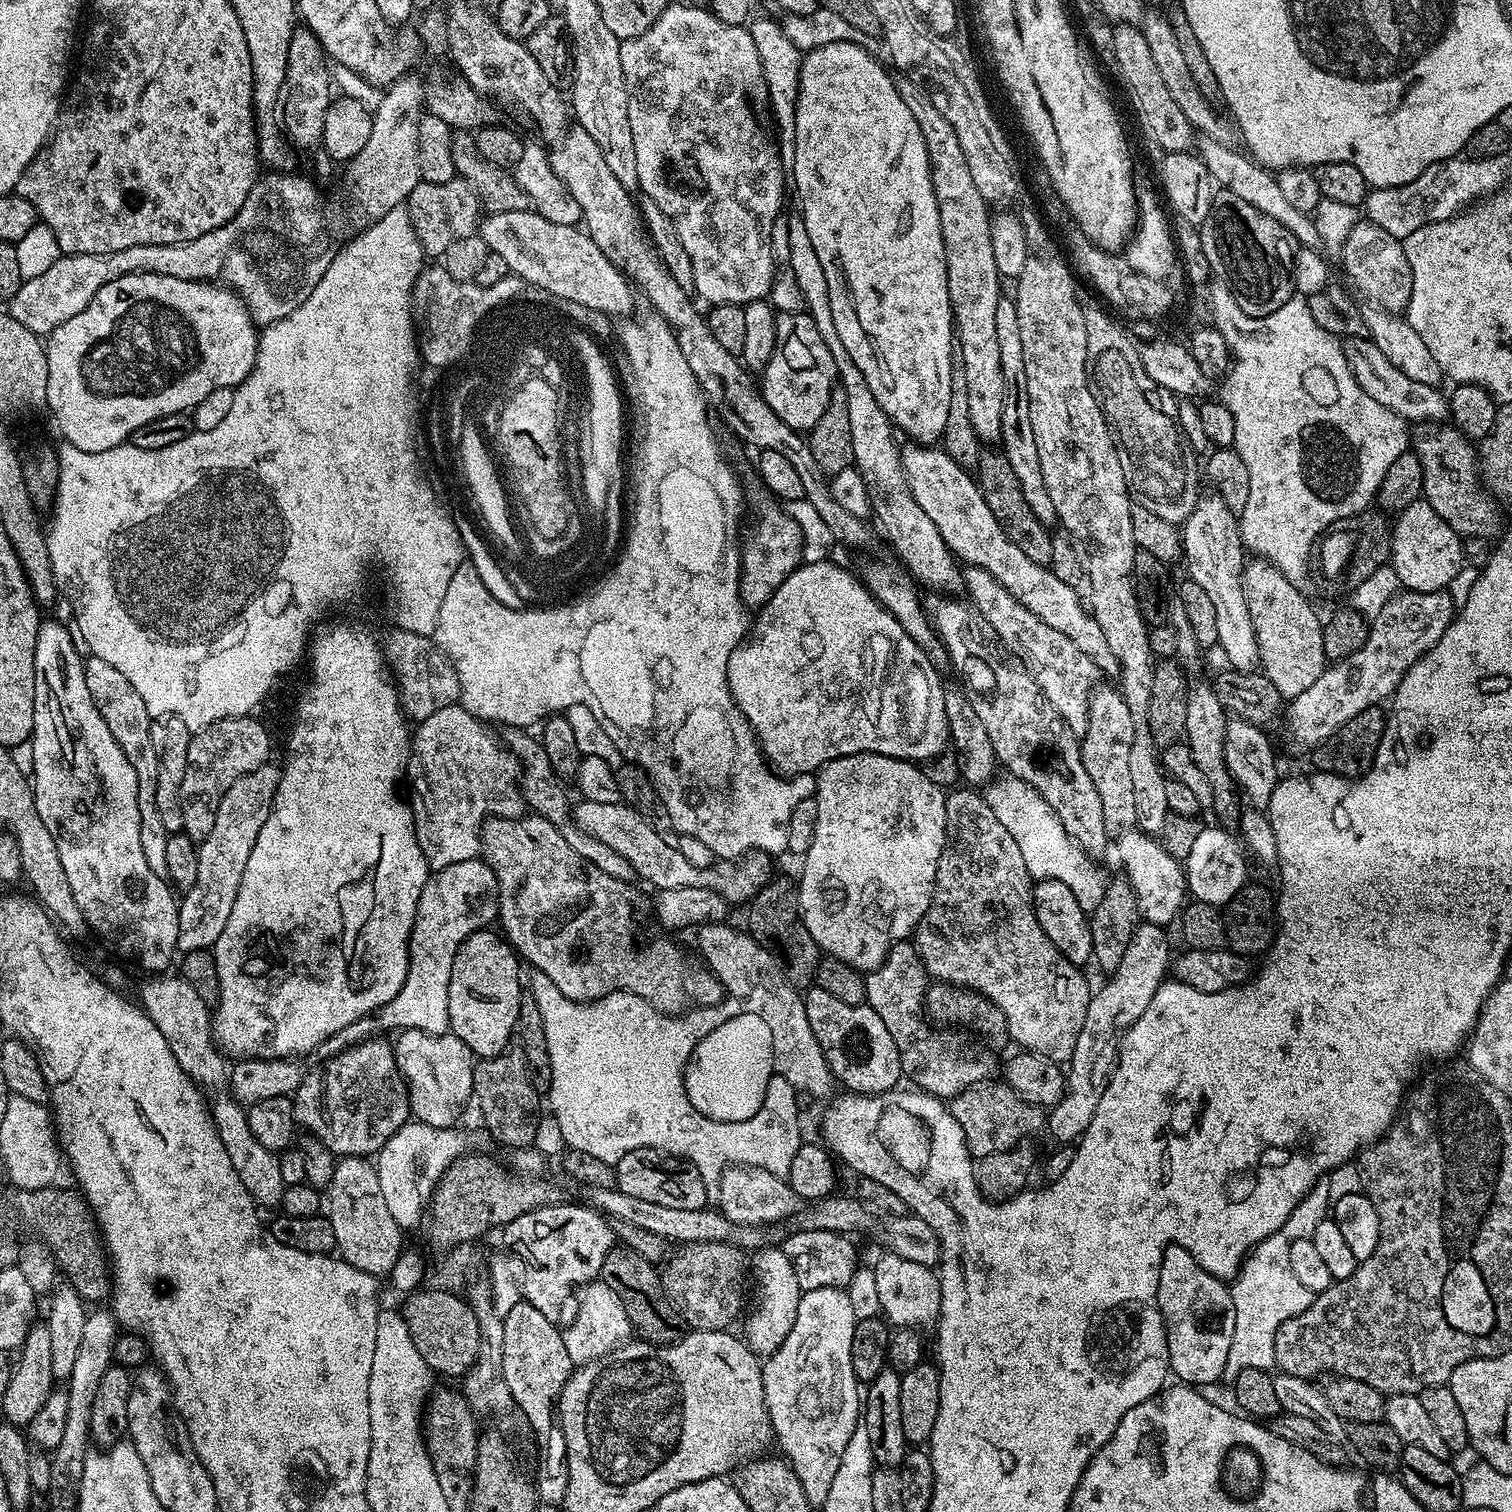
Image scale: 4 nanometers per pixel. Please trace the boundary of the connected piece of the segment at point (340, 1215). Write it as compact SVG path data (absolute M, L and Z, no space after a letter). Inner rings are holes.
M358 1156L337 1159L326 1189L326 1215L330 1226L334 1226L335 1251L339 1259L377 1278L389 1275L405 1249L406 1232L390 1214L379 1192L378 1174L367 1159Z

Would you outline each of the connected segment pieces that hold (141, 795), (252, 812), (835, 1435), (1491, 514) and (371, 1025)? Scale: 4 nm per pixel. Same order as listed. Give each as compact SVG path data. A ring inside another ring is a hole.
M89 655L84 662L86 687L90 690L90 698L94 698L94 706L98 706L98 714L110 726L114 734L114 742L122 746L122 754L130 758L130 766L134 766L134 774L138 774L138 814L140 815L140 833L142 834L142 854L146 854L146 866L154 870L154 874L167 877L166 842L169 833L162 823L162 814L158 814L156 787L158 786L158 754L154 750L154 742L150 738L153 716L146 710L146 702L142 702L142 694L126 682L126 674L114 670L110 662L102 662L102 658Z
M269 762L258 766L258 770L250 770L250 774L242 774L226 794L222 794L222 802L218 802L218 814L214 818L214 826L210 834L198 845L198 878L194 878L194 886L183 893L178 910L178 942L177 949L181 953L215 949L226 921L230 918L230 910L234 910L234 898L238 898L238 886L242 882L242 870L246 870L246 862L250 859L250 850L254 850L254 842L258 842L258 830L266 826L266 818L272 813L272 799L280 781L280 768Z
M819 1287L818 1290L803 1291L799 1298L798 1311L795 1314L790 1334L778 1346L776 1352L769 1355L762 1364L762 1386L775 1443L777 1445L780 1443L780 1448L784 1451L783 1459L792 1467L794 1474L798 1474L798 1482L802 1482L802 1490L808 1501L814 1506L823 1506L826 1502L826 1497L830 1494L830 1486L834 1482L834 1473L838 1471L838 1465L842 1462L842 1450L846 1450L846 1442L850 1442L850 1434L854 1434L856 1425L862 1420L862 1384L854 1374L854 1362L850 1362L850 1346L854 1346L854 1326L858 1313L847 1292L844 1288L836 1287Z
M1420 422L1415 428L1410 436L1410 448L1416 453L1418 462L1422 462L1423 499L1434 506L1438 518L1442 518L1461 538L1495 537L1502 528L1502 509L1480 482L1478 452L1473 441L1463 436L1455 426L1445 426L1440 422Z
M473 858L470 861L457 862L446 869L433 871L428 877L426 886L422 886L422 894L418 898L418 910L414 914L414 926L408 943L408 973L406 982L402 982L402 990L398 990L396 997L383 1004L381 1008L375 1008L368 1015L358 1018L358 1022L350 1022L350 1026L338 1030L338 1034L326 1038L326 1042L322 1042L316 1047L315 1059L318 1058L317 1061L320 1062L329 1060L330 1057L344 1052L347 1048L361 1044L363 1040L371 1040L381 1034L388 1034L384 1032L396 1034L405 1028L422 1030L431 1036L445 1035L449 1031L450 970L454 966L454 958L458 954L462 942L466 942L466 938L470 938L470 934L487 929L491 925L488 923L491 920L493 923L497 919L499 910L500 895L498 894L496 875L483 859Z

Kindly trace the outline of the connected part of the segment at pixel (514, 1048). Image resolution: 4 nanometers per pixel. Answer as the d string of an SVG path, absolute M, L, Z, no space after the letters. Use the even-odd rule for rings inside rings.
M519 1042L509 1043L498 1056L475 1061L472 1069L474 1104L480 1107L483 1127L487 1128L495 1143L505 1144L508 1150L531 1149L536 1140L536 1100L538 1093L530 1086L528 1071L524 1069L524 1055Z

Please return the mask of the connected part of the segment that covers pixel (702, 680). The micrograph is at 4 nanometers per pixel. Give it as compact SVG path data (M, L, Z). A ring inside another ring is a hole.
M647 314L647 315L648 315L648 316L644 316L644 317L642 317L642 318L641 318L641 320L636 320L636 321L634 321L634 322L633 322L633 324L628 324L628 325L626 325L626 326L625 326L625 328L624 328L624 329L622 329L622 330L621 330L621 332L620 332L620 344L621 344L621 346L622 346L622 347L624 347L624 356L625 356L625 358L626 358L626 359L628 359L628 368L629 368L629 370L630 370L630 371L632 371L632 380L633 380L633 382L634 382L634 383L636 383L636 392L637 392L637 394L638 394L638 395L640 395L640 404L641 404L641 408L640 408L640 416L641 416L641 418L642 418L642 419L644 419L644 433L642 433L642 434L641 434L641 436L640 436L640 441L638 441L638 442L637 442L637 444L636 444L636 448L634 448L634 451L633 451L633 452L632 452L632 453L631 453L631 455L632 455L632 457L634 457L634 459L636 459L636 464L637 464L637 467L635 467L635 469L636 469L636 481L638 481L638 489L639 489L639 491L638 491L638 492L636 492L636 520L635 520L635 524L633 524L633 530L632 530L632 540L631 540L631 541L629 541L629 553L628 553L628 554L627 554L627 562L626 562L626 566L625 566L625 567L623 567L623 568L621 568L621 569L617 569L617 571L616 571L616 573L615 573L615 575L614 575L614 576L612 576L612 579L610 579L610 580L609 580L609 582L608 582L608 583L607 583L607 584L604 584L604 588L600 588L600 592L596 592L596 596L592 596L592 600L584 600L584 604L576 604L576 608L567 608L567 606L566 606L566 605L565 605L565 604L563 604L563 603L561 603L561 604L560 604L560 605L559 605L559 606L529 606L529 607L525 607L525 608L524 608L524 609L523 609L523 610L521 610L521 609L508 609L508 608L507 608L507 607L506 607L506 606L504 606L504 605L502 605L502 604L500 604L500 603L499 603L499 602L497 602L497 601L496 601L496 600L495 600L495 598L494 598L494 596L493 596L493 594L490 594L490 591L488 591L488 590L486 590L486 586L484 586L484 585L483 585L483 584L482 584L482 579L481 579L481 578L479 578L479 576L478 576L478 571L476 571L476 569L475 569L475 568L474 568L474 566L473 566L473 565L472 565L472 562L471 562L471 560L469 560L469 559L468 559L468 558L465 558L465 560L464 560L464 561L463 561L463 562L462 562L462 563L460 563L460 565L459 565L459 566L458 566L458 570L454 570L454 575L452 575L452 576L451 576L451 578L450 578L450 586L446 586L446 595L445 595L445 596L444 596L444 597L443 597L443 598L442 598L442 610L441 610L441 612L440 612L440 613L438 613L438 626L437 626L437 627L436 627L436 631L435 631L435 633L434 633L434 639L435 639L435 641L436 641L436 645L438 645L438 647L439 647L439 648L440 648L440 649L441 649L441 650L442 650L442 651L444 651L444 652L445 652L445 653L446 653L446 654L447 654L447 655L448 655L448 658L449 658L449 660L451 660L451 661L452 661L452 665L453 665L453 666L454 666L454 670L455 670L455 671L456 671L456 673L457 673L457 674L458 674L458 682L459 682L459 683L460 683L460 699L459 699L459 701L458 701L458 703L459 703L459 705L460 705L460 707L461 707L461 708L464 708L464 709L465 709L465 710L466 710L466 711L467 711L467 712L469 712L469 713L470 713L470 714L474 714L474 715L475 715L475 716L478 716L478 717L480 717L480 719L481 719L481 721L484 721L484 722L490 722L490 721L488 721L488 720L493 720L493 722L494 722L494 723L496 723L496 724L500 724L500 725L499 725L499 726L509 726L509 727L511 727L511 728L524 728L524 727L525 727L525 724L526 724L526 722L524 722L524 704L525 704L525 706L526 706L526 707L528 707L528 708L529 708L529 710L530 710L530 711L532 711L532 712L544 712L544 713L543 713L543 714L560 714L560 713L563 713L563 712L564 712L564 711L565 711L565 710L567 710L567 708L569 708L569 707L570 707L570 706L582 706L582 705L583 705L583 704L584 704L584 705L586 705L586 707L587 707L587 708L588 708L588 709L589 709L589 710L590 710L590 711L591 711L591 712L592 712L592 713L594 713L594 715L596 715L596 716L597 716L597 717L598 717L598 718L599 718L599 719L600 719L600 722L601 722L601 724L603 724L603 725L605 725L605 726L607 726L607 727L608 727L608 728L609 728L609 729L610 729L610 732L611 732L611 735L612 735L612 736L613 736L613 737L614 737L614 743L615 743L615 745L616 745L616 747L617 747L617 749L619 749L619 751L620 751L620 752L621 752L621 753L622 753L622 756L623 756L623 752L624 752L624 756L625 756L625 757L624 757L624 758L623 758L623 759L624 759L624 760L625 760L625 761L628 761L628 762L631 762L631 763L632 763L632 764L634 764L634 765L635 765L635 766L636 766L636 767L638 767L638 768L640 768L640 769L641 769L641 771L643 771L643 772L644 772L644 773L645 773L645 775L647 775L647 776L648 776L648 781L649 781L649 782L651 782L651 784L652 784L652 785L653 785L653 786L654 786L654 790L655 790L655 791L656 791L656 793L657 793L657 794L658 794L658 798L659 798L659 799L660 799L660 801L661 801L661 802L662 802L662 806L666 806L666 814L670 814L670 822L671 822L671 823L672 823L672 827L673 827L673 828L675 828L675 829L676 829L676 831L677 831L677 832L679 832L679 833L680 833L680 835L681 835L681 836L689 836L689 837L690 837L690 838L698 838L698 839L699 839L699 840L701 840L701 841L702 841L702 842L706 842L706 847L707 847L707 848L708 848L708 849L709 849L709 850L714 850L714 854L715 854L715 855L716 855L716 857L718 857L718 858L719 858L719 859L720 859L720 860L735 860L735 859L737 859L737 858L739 858L739 857L741 857L741 856L744 856L744 855L745 855L745 854L746 854L746 853L748 853L748 852L754 852L754 851L757 851L757 849L759 849L759 851L761 851L761 852L767 852L767 853L768 853L768 855L769 855L769 856L771 856L771 857L773 857L773 858L776 858L776 857L779 857L779 856L778 856L778 854L779 854L779 852L782 852L782 854L784 854L784 853L787 853L787 852L788 852L788 827L789 827L789 826L790 826L790 814L794 814L794 806L798 806L798 802L802 802L802 801L803 801L803 800L806 800L806 799L809 799L809 798L812 798L812 797L815 797L815 795L816 795L816 778L815 778L815 775L812 775L812 774L809 774L809 775L807 775L807 776L798 776L798 777L795 777L795 778L792 778L792 779L788 779L788 778L785 778L785 777L783 777L783 776L781 776L781 775L779 775L779 774L777 774L777 773L776 773L776 772L775 772L775 771L773 771L773 769L772 769L772 768L771 768L771 767L770 767L770 765L769 765L769 763L768 763L768 761L767 761L767 760L765 760L765 759L764 759L764 754L763 754L763 752L761 752L761 750L760 750L760 743L758 743L758 741L756 741L756 735L755 735L755 734L754 734L754 733L752 733L752 728L751 728L751 726L749 726L749 724L748 724L748 719L746 719L746 718L745 718L745 717L744 717L744 715L743 715L743 714L742 714L742 710L738 710L738 706L737 706L737 705L736 705L736 703L735 703L735 702L734 702L734 698L733 698L733 697L732 697L732 695L731 695L731 694L730 694L730 686L729 686L729 685L728 685L728 683L727 683L727 682L726 682L726 662L730 662L730 654L731 654L731 653L732 653L732 652L733 652L733 651L734 651L734 649L735 649L735 648L739 648L739 646L740 646L740 642L741 642L741 640L743 640L743 639L744 639L744 637L745 637L745 635L746 635L746 633L747 633L747 631L748 631L748 629L749 629L749 627L750 627L750 612L749 612L749 609L748 609L748 608L747 608L747 607L746 607L746 605L745 605L745 603L744 603L744 601L743 601L743 600L741 600L741 598L740 598L740 550L739 550L739 547L738 547L738 532L737 532L737 536L736 536L736 527L738 527L738 526L739 526L739 524L740 524L740 511L742 511L742 510L743 510L743 508L744 508L744 492L743 492L743 490L742 490L742 489L740 489L740 480L739 480L739 478L738 478L738 477L736 477L736 472L735 472L735 470L734 470L734 469L732 469L732 468L731 468L731 466L730 466L730 465L728 465L728 460L727 460L727 458L726 458L726 457L724 457L724 456L723 456L723 454L722 454L722 453L720 453L720 444L719 444L719 442L718 442L718 441L716 441L716 436L715 436L715 434L714 434L714 433L712 433L712 424L711 424L711 422L710 422L710 421L708 421L708 412L709 412L709 416L710 416L710 410L709 410L709 407L708 407L708 406L707 406L707 405L706 405L706 401L705 401L705 399L704 399L704 393L703 393L703 392L701 392L701 390L700 390L700 387L699 387L699 386L698 386L698 382L697 382L697 381L696 381L696 379L695 379L695 378L694 378L694 374L693 374L693 373L692 373L692 371L691 371L691 370L690 370L690 365L688 365L688 364L687 364L687 362L686 362L686 358L682 358L682 350L678 350L678 342L677 342L677 341L676 341L676 334L675 334L675 332L673 332L673 331L672 331L672 328L671 328L671 327L669 327L669 325L668 325L668 323L666 323L666 322L665 322L665 320L664 320L664 319L662 319L662 317L660 317L660 316L657 316L657 315L655 315L655 314Z

